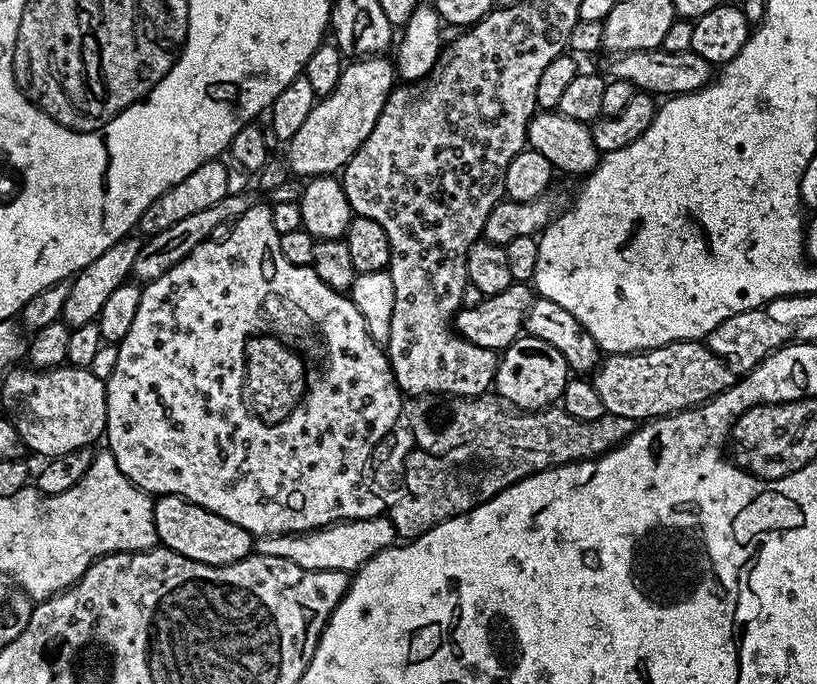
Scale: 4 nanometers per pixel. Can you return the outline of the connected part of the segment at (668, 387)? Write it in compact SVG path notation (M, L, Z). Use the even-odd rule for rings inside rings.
M675 340L666 346L649 348L647 352L618 352L601 359L595 373L594 383L598 398L609 416L621 416L637 422L656 420L659 416L673 416L687 408L698 408L708 400L722 394L738 379L737 373L718 354L708 349L707 343L699 340Z

